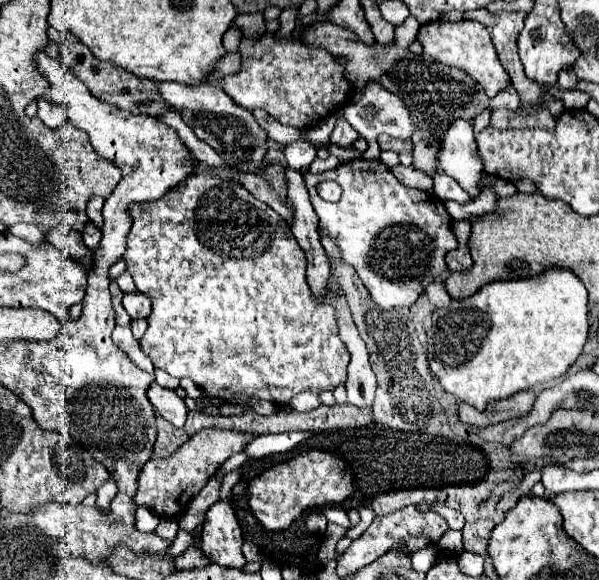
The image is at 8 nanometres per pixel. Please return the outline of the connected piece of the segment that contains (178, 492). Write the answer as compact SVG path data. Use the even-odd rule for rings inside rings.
M202 429L188 443L180 445L174 455L170 457L154 457L150 459L140 475L138 475L138 489L134 495L134 503L140 507L152 509L160 517L180 517L190 501L200 493L202 485L218 471L218 467L232 455L242 453L246 445L254 439L254 433L234 431L234 429Z

